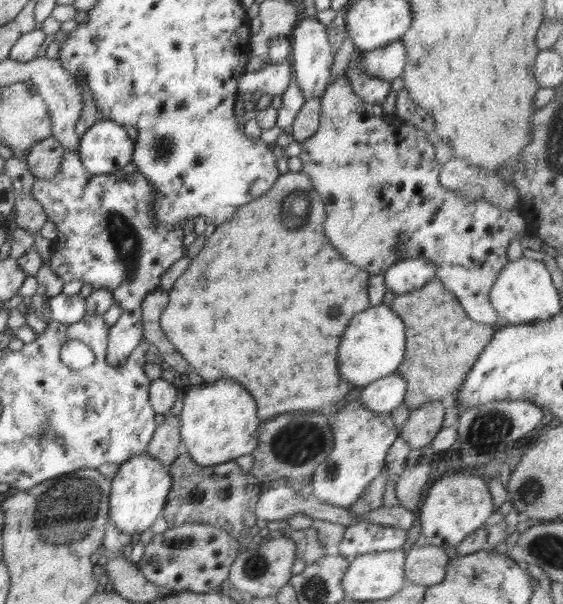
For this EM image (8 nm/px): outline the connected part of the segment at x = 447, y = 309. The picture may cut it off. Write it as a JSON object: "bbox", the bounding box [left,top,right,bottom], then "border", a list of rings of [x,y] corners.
{"bbox":[389,278,496,411],"border":[[[436,278],[416,291],[396,295],[389,307],[406,327],[406,352],[395,370],[407,382],[403,400],[406,408],[411,411],[432,401],[448,401],[465,383],[466,375],[496,330],[492,324],[470,320],[454,294]]]}

